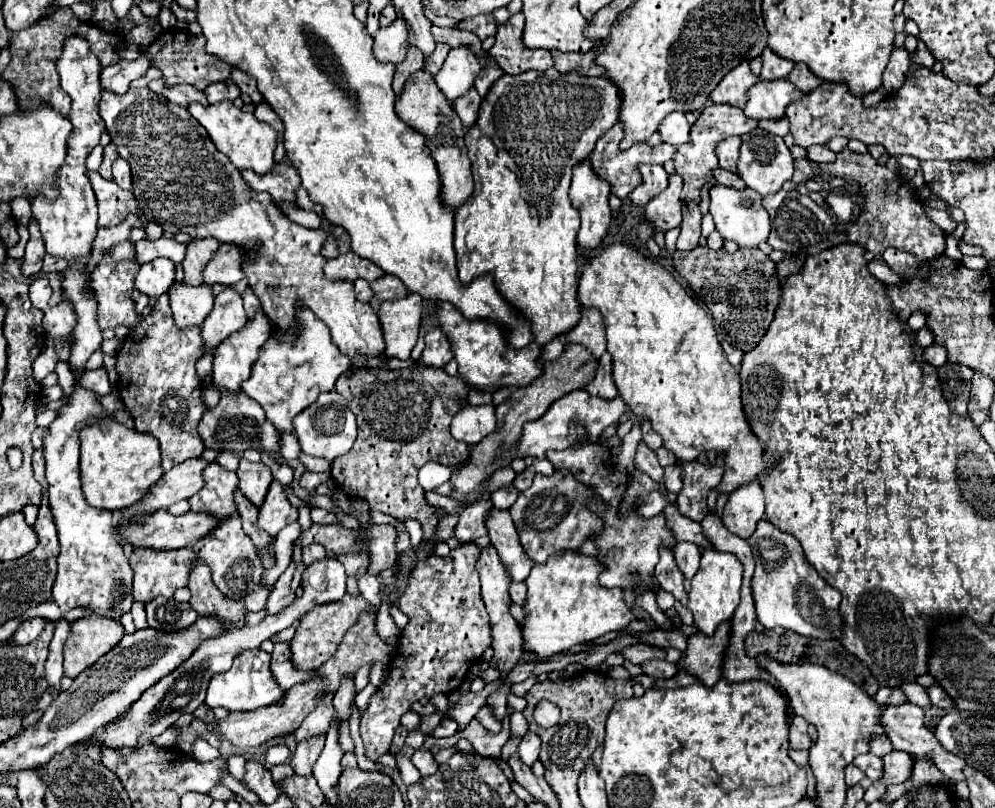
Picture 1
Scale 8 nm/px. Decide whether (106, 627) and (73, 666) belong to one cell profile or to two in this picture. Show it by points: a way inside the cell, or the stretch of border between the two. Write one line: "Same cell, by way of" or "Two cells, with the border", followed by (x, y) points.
Same cell, by way of (86, 647)

